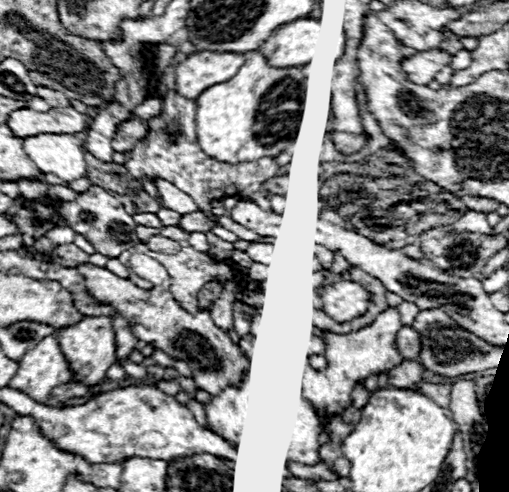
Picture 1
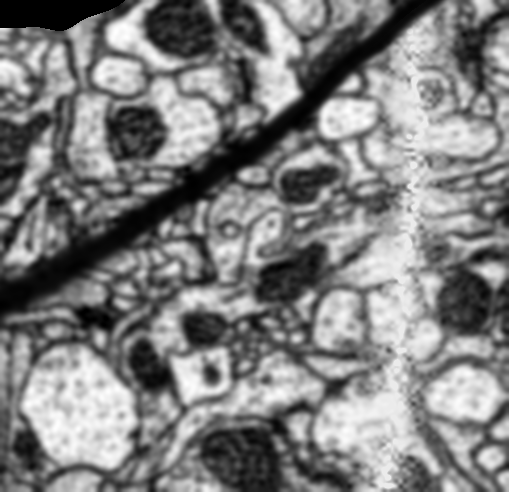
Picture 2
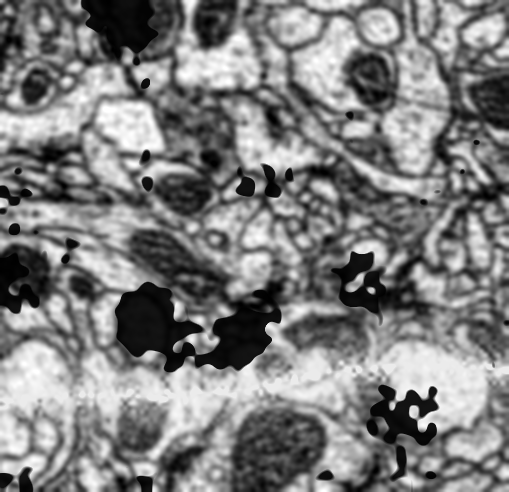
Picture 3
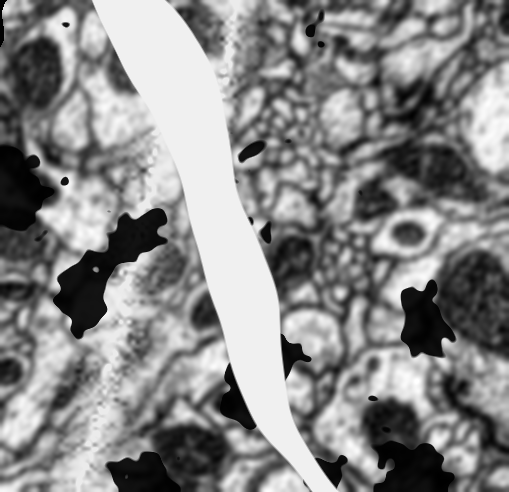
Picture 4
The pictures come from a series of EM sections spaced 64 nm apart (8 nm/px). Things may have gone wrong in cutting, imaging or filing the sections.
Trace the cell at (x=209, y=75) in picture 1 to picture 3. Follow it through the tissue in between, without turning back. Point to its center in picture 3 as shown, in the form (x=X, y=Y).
(x=294, y=25)

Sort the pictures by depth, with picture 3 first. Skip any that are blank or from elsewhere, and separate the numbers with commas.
3, 4, 2, 1

